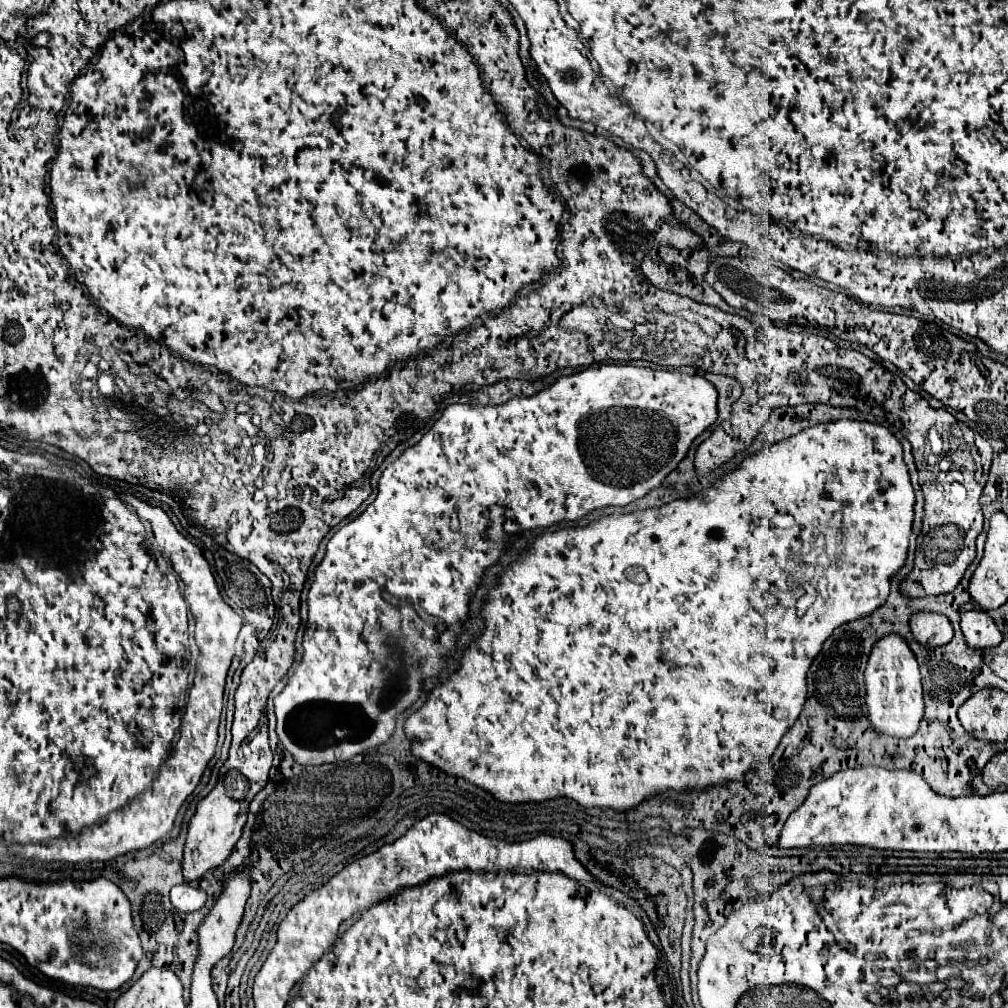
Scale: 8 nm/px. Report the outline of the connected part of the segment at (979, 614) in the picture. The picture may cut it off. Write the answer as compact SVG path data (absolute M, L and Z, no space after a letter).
M967 611L961 615L961 631L965 635L965 641L969 647L975 649L987 649L987 647L997 647L1003 639L1001 631L993 623L993 619L981 611Z

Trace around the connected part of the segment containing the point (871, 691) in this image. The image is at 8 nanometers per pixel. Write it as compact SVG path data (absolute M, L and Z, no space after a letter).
M889 633L875 643L865 669L865 685L867 685L869 721L877 733L908 738L917 732L923 717L921 677L917 659L901 635Z

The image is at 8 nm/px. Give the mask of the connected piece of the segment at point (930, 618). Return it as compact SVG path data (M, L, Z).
M931 611L913 613L909 627L911 627L915 641L929 649L941 647L941 645L949 643L953 637L953 627L951 627L949 619L941 613L931 613Z

